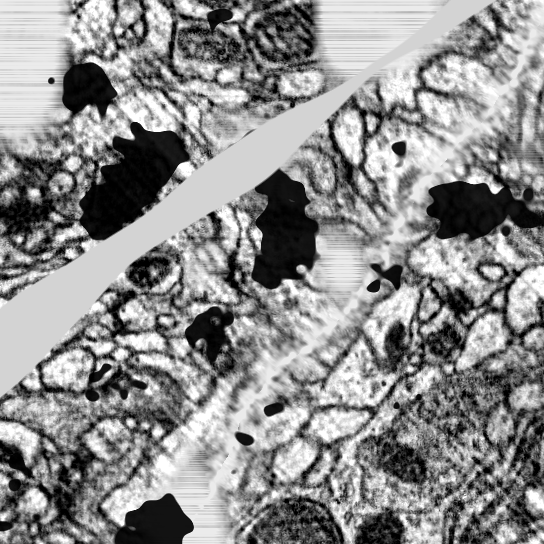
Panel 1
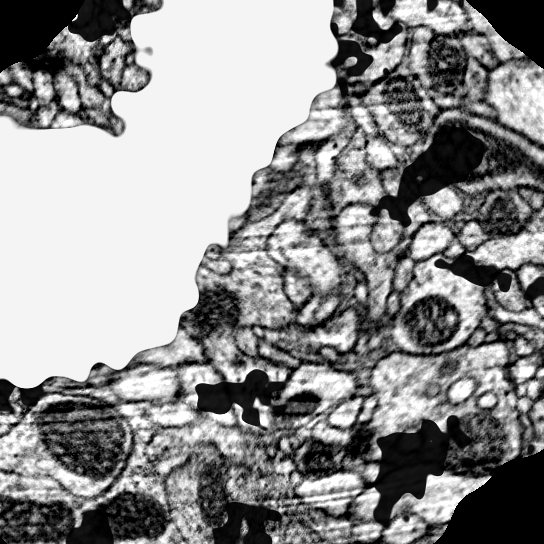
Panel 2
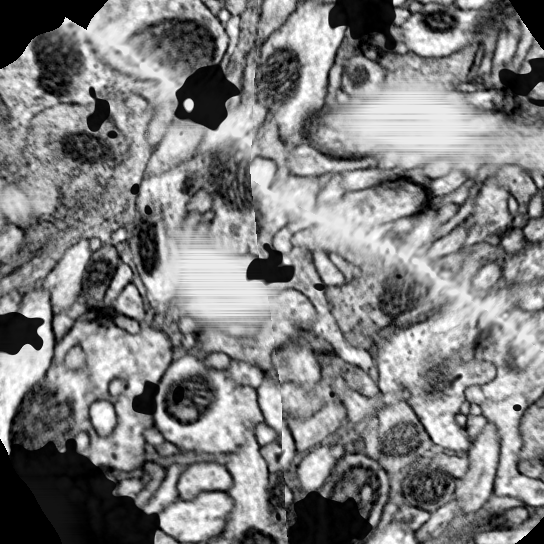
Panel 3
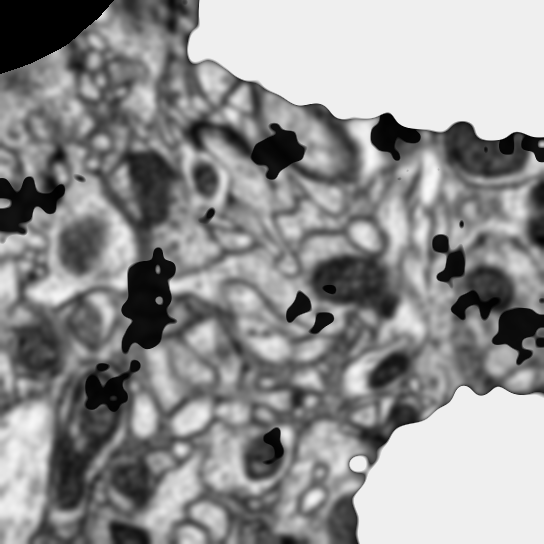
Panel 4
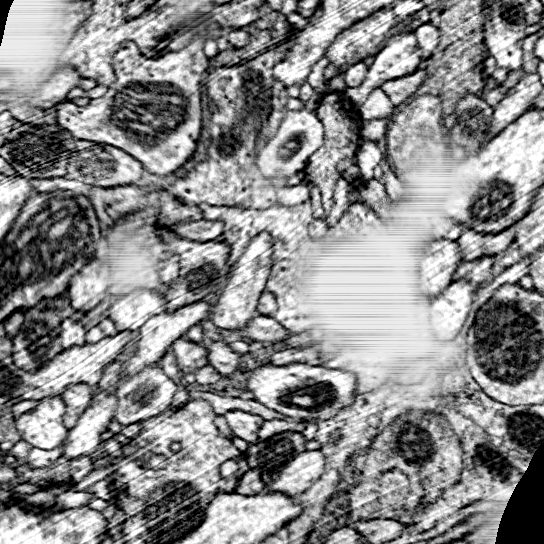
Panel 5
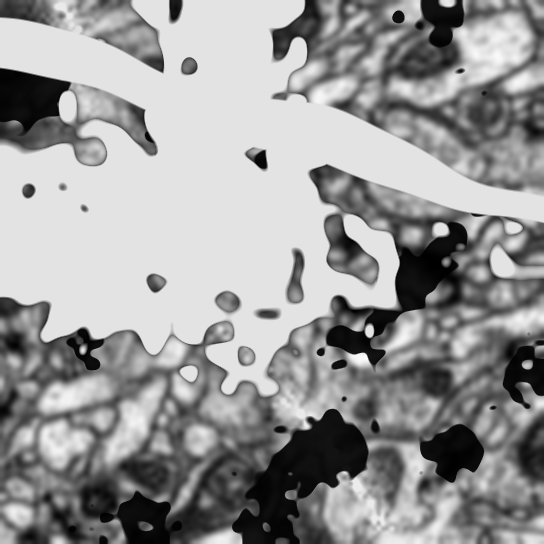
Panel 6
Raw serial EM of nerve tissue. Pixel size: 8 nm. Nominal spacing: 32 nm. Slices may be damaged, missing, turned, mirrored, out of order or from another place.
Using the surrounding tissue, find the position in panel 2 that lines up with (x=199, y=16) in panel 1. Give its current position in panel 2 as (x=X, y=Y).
(x=420, y=75)

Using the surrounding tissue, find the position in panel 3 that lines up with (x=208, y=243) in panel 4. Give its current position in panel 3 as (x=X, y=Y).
(x=339, y=294)

